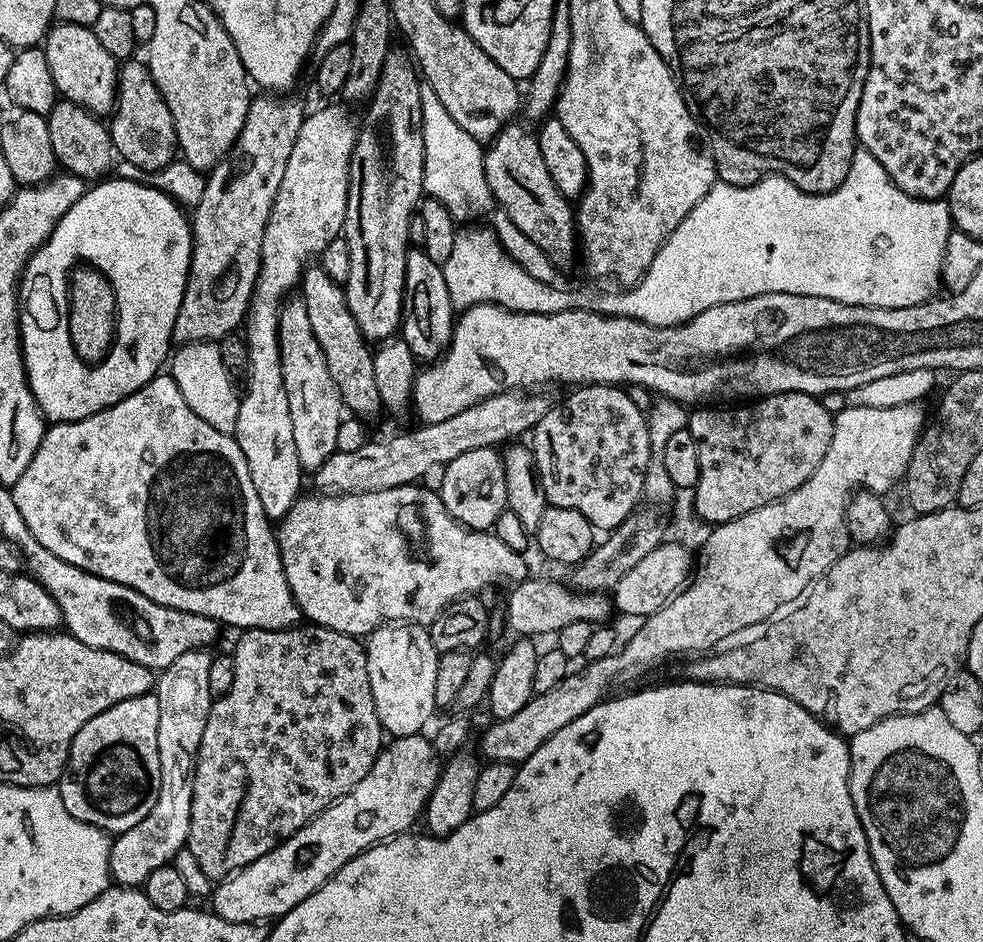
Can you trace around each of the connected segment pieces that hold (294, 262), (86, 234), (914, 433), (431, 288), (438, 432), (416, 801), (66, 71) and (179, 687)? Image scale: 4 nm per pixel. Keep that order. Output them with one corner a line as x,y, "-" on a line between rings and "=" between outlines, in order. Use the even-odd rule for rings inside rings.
339,107
309,111
304,117
302,130
298,130
298,142
294,142
294,150
290,150
286,174
282,174
282,186
266,222
260,273
252,291
252,301
248,303
248,371
234,435
246,458
258,502
262,502
262,510
273,522
283,521
302,492
302,469
298,450
294,450
294,426
290,426
290,410
282,378
280,310
289,299
288,291
299,285
300,277
309,267
311,260
308,259
319,257
328,243
341,235
344,226
350,162
358,124
352,121
347,107
=
105,178
99,182
93,183
91,187
85,191
82,198
78,198
78,202
74,202
74,206
70,206
70,210
66,210
66,214
62,216
58,222
58,226
54,226
54,230
50,234
48,241
37,250
28,260
27,266
24,267
20,277
20,287
18,289
18,299
20,302
20,353
24,355
24,369
26,370
26,378
28,379
28,389
34,394
36,404
40,407
45,417
52,422
63,422
66,420
81,420
95,412
106,410
110,406
114,406
118,402
122,402
122,398
126,398
130,394
134,394
142,386
146,386
146,382
150,382
161,371
160,368
165,367
166,361
170,356
170,347
173,343
172,331
174,330
174,322
178,318
178,310
182,306
182,298
186,290
186,282
188,281
188,271
190,270
190,262
192,261
192,221
189,213
181,208
176,201
170,199
166,194
162,194
162,190
154,190
145,184
138,182
130,182
119,178
-
80,248
86,248
86,256
88,260
94,260
98,266
102,266
110,278
112,284
118,290
118,298
120,298
120,306
122,306
122,322
120,322
120,336
118,336
118,346
114,350
114,356
110,356
110,362
106,366
102,366
100,370
88,370
84,368
70,350
70,322
66,322
66,332
58,330
58,332
40,332
40,322
60,322
60,318
64,316
64,272
72,260
74,254
80,254
=
907,404
885,408
844,406
840,413
837,411
830,446
822,462
818,462
818,470
814,470
814,474
806,482
802,482
798,490
750,514
742,514
742,518
715,525
704,544
704,561
701,564
699,561
688,583
654,614
643,617
641,624
644,625
625,644
623,641
622,647
611,656
591,661
584,666
588,668
581,672
569,671
568,676
562,678
558,686
554,686
554,690
533,695
532,700
526,702
522,710
518,710
518,714
510,714
510,718
492,722
480,740
480,748
485,756
483,759
517,766
523,764
526,758
530,758
530,754
534,754
534,750
538,750
538,746
542,746
542,742
558,734
562,726
574,722
574,718
586,714
595,704
601,703
609,695
608,687
615,680
622,679
627,672
634,671
636,667
652,668
671,656
691,657
693,654
707,654
719,649
725,642
736,638
731,636
738,635
743,628
771,621
781,609
792,604
791,600
797,601
803,597
812,581
830,570
830,566
834,566
834,562
838,562
838,558
842,558
842,554
850,547
846,514
852,494
861,489
885,494
895,484
897,487
903,481
914,454
914,446
920,441
920,434
926,427
926,416
924,420
922,409
920,404
=
412,246
406,258
406,282
404,283
404,315
402,338
416,355
417,361
435,362
448,350
452,341
454,309
450,293
443,277
443,267
424,253
423,247
=
524,390
499,392
458,414
444,416
442,422
420,424
413,432
404,432
377,444
366,442
358,446
358,450
338,450
316,469
314,479
324,494
362,494
423,481
430,466
446,465
458,458
458,454
479,448
496,448
513,438
523,437
520,436
523,432
524,435
531,433
554,403
553,397
536,395
540,394
529,394
=
427,735
397,736
389,739
381,748
370,774
350,790
342,799
331,804
328,809
314,817
307,826
298,830
290,838
282,840
278,847
270,850
262,858
250,862
240,872
235,872
226,880
221,880
213,887
210,895
210,908
217,916
226,918
226,922
272,922
285,916
298,902
310,898
314,890
318,890
333,876
350,858
362,854
373,844
381,844
383,840
391,840
393,836
402,836
409,831
408,828
415,820
421,819
424,808
428,804
430,794
436,783
440,781
442,764
439,764
438,753
431,739
=
53,23
42,41
42,47
46,62
50,62
50,74
54,74
54,86
63,99
81,104
97,114
108,114
115,109
118,61
106,54
102,42
98,42
91,28
=
207,651
187,652
182,654
182,658
174,658
174,662
170,662
168,668
163,669
159,673
158,679
154,684
154,695
158,698
158,762
162,762
162,786
158,790
158,802
154,802
154,810
150,810
150,814
146,814
146,818
142,818
142,822
138,822
138,826
130,826
130,830
119,833
111,841
109,850
109,870
111,879
120,886
142,886
150,878
150,874
154,874
154,870
158,870
158,866
166,866
173,863
178,853
187,845
188,835
190,834
190,808
192,806
192,776
196,773
196,755
200,749
202,742
202,732
206,730
206,722
208,715
212,709
212,701
214,699
210,690
210,666
212,665
212,656

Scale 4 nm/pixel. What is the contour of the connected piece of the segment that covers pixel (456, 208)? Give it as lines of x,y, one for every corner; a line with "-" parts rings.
427,82
421,83
420,101
422,102
422,138
424,139
424,190
431,199
442,202
446,210
458,221
464,222
469,216
469,221
476,222
479,216
487,217
493,211
494,201
492,191
486,182
486,170
484,169
484,153
481,141
476,140
454,118
450,118
450,113
442,102
433,94
432,87

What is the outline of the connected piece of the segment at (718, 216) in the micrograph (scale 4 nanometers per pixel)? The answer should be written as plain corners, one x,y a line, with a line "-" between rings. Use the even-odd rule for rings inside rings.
857,147
856,153
852,155
848,177
842,182
842,186
836,188
835,192
803,192
793,180
778,175
766,176
754,182
753,185
744,187
717,182
706,194
706,198
702,198
702,202
698,202
698,206
694,206
694,210
690,210
686,218
682,218
682,222
658,250
654,262
650,262
646,274
638,283
631,285
627,290
603,293
600,297
600,312
606,316
629,316
659,328
675,328
677,324
684,324
687,320
692,320
698,314
702,314
702,310
710,310
710,306
718,306
742,298
754,298
758,294
767,292
806,294
818,298
830,298
834,302
846,302
854,306
870,306
871,308
918,306
922,302
933,299
937,295
936,287
938,289
941,287
941,272
947,239
950,238
953,229
952,215
943,199
919,200
898,190
890,174
882,170
882,162
878,162
878,158
874,158
874,154
870,154
865,148

